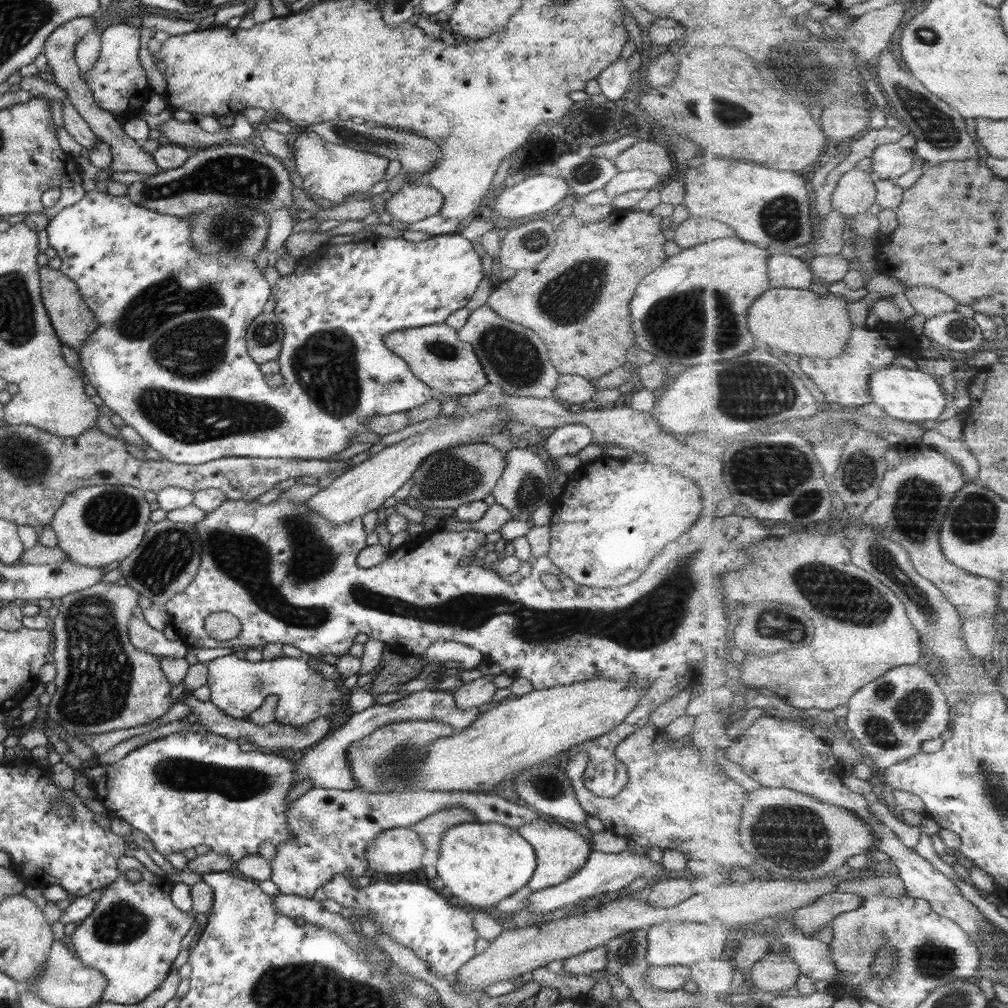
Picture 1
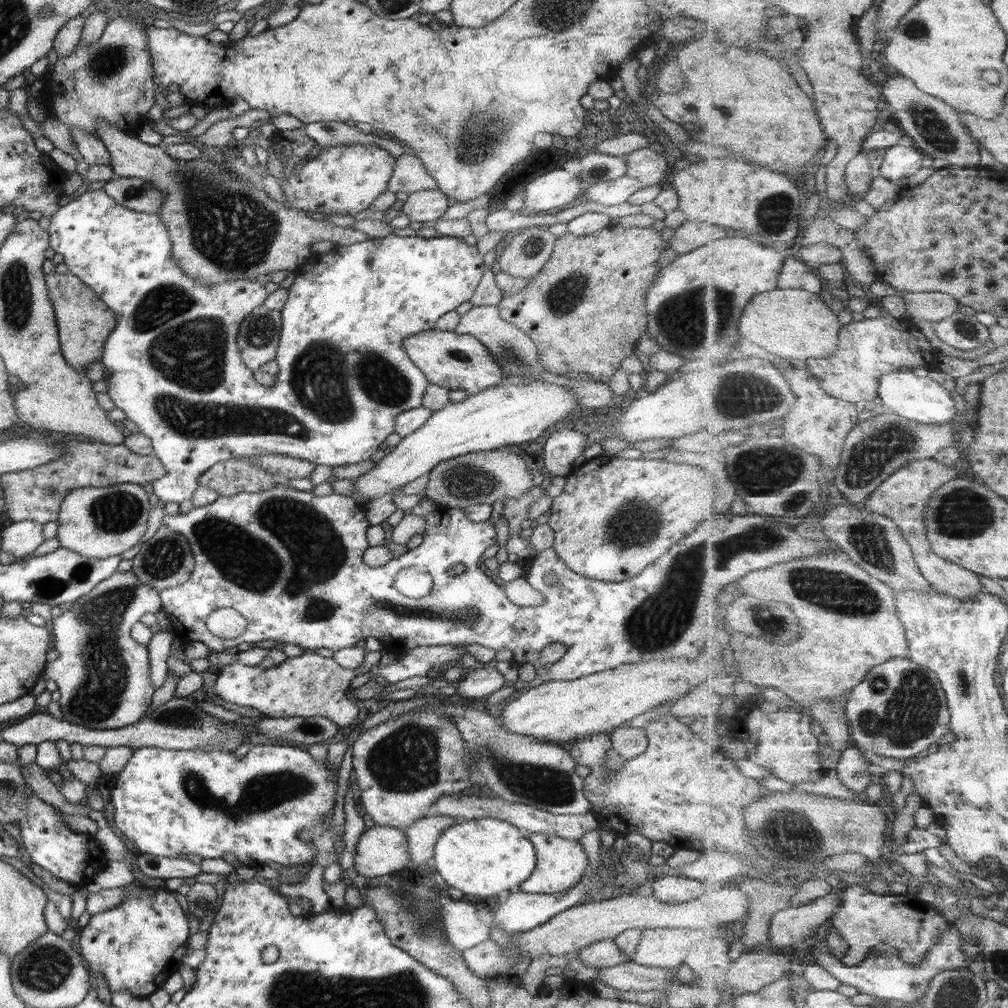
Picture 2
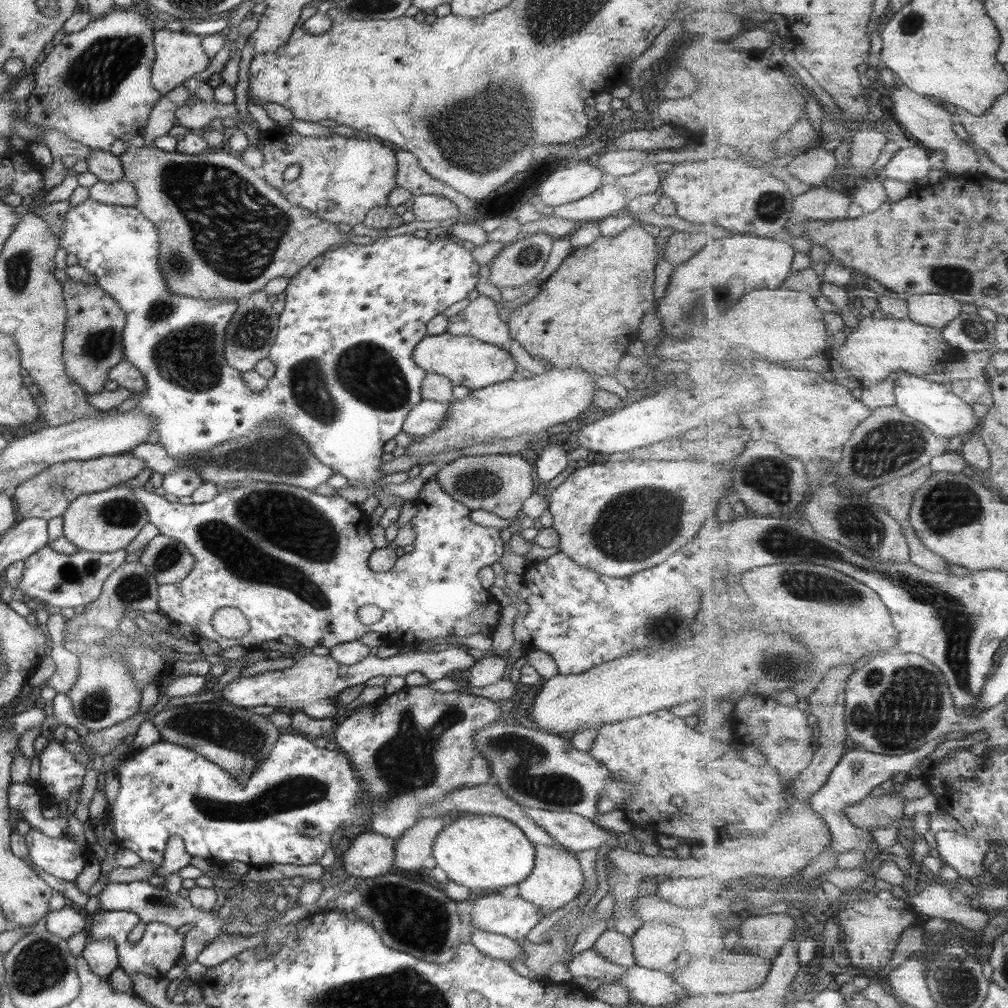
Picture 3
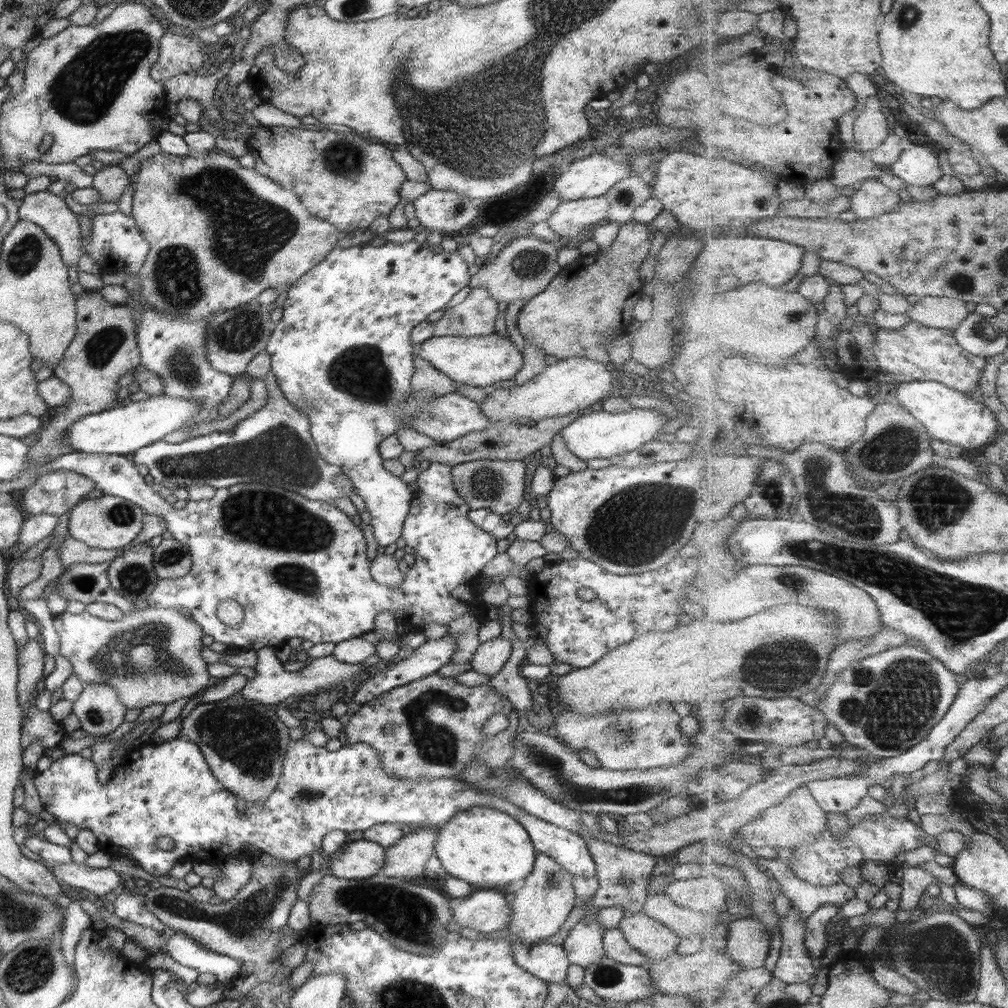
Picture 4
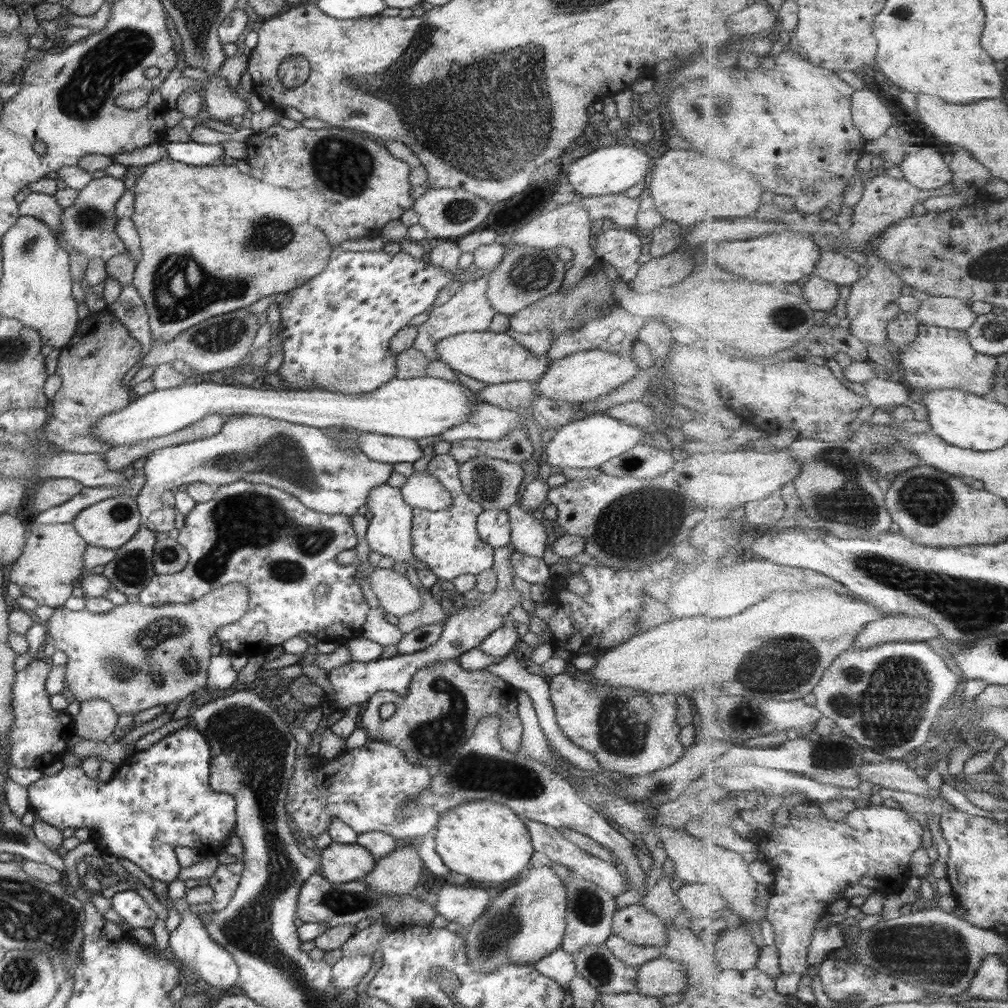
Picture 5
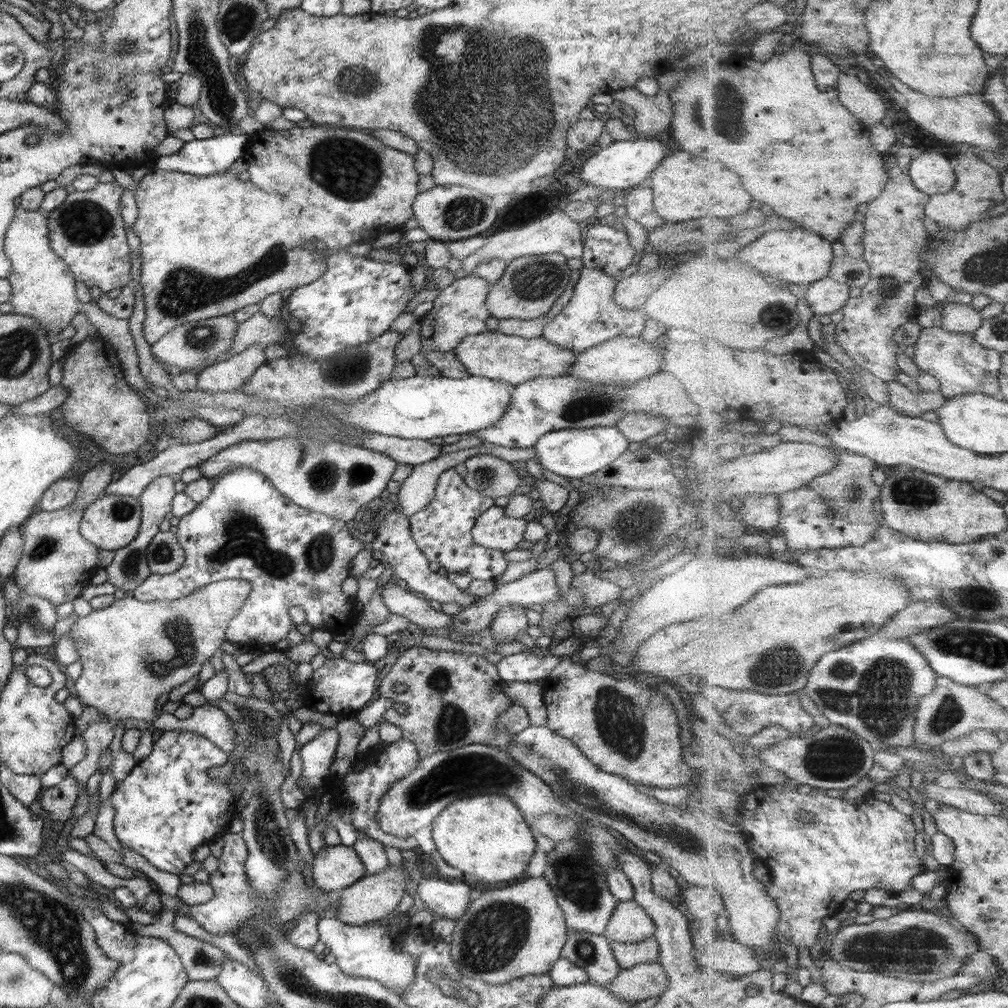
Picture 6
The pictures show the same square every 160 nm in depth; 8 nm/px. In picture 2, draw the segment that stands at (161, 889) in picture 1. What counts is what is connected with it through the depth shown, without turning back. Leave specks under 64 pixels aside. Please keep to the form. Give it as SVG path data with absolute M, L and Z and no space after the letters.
M125 885L124 897L119 904L103 912L91 915L86 925L79 927L76 937L77 951L88 962L91 975L102 974L104 983L110 992L127 990L134 997L147 998L155 990L162 988L164 980L177 973L181 966L181 957L186 949L189 934L187 919L175 897L166 888L139 887Z

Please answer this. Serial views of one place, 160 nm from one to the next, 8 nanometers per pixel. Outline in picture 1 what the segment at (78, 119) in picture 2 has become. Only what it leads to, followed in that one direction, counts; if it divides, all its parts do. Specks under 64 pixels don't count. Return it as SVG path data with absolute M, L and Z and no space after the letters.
M113 22L100 34L100 52L91 70L85 73L84 84L89 88L95 105L101 110L128 121L137 118L145 101L152 96L147 87L145 71L138 60L139 28Z

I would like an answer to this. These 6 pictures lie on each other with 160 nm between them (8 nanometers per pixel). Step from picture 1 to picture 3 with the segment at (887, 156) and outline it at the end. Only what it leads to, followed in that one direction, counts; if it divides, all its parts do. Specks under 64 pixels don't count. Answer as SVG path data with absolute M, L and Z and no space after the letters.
M920 144L914 147L902 148L884 168L884 174L901 182L919 180L933 169L936 155L930 149Z

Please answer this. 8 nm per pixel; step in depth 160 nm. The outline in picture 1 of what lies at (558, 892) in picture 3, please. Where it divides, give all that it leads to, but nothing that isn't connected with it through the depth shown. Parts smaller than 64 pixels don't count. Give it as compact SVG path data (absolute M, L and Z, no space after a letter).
M531 821L529 824L519 826L516 832L533 847L536 856L536 867L527 883L532 891L571 878L586 863L591 851L583 837L565 828L564 823L558 821Z

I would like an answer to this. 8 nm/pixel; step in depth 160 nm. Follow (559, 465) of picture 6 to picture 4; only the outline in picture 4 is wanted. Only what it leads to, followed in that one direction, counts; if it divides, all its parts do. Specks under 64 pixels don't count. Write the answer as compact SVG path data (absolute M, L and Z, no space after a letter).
M631 408L623 412L610 413L597 410L593 414L577 417L560 430L560 434L567 446L567 450L577 458L591 460L591 458L611 458L623 453L637 450L646 442L657 439L665 421L670 418L667 413L653 414L647 408Z

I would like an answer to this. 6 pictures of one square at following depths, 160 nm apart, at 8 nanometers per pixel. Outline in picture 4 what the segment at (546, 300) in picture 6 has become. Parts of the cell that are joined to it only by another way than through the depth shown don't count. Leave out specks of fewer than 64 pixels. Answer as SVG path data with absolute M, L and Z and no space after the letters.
M510 236L496 249L490 261L483 264L477 273L470 276L471 289L484 288L496 302L507 302L531 298L541 292L547 283L559 272L555 259L558 245L544 242L534 236Z

